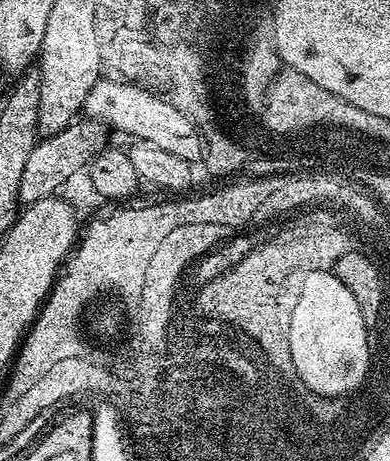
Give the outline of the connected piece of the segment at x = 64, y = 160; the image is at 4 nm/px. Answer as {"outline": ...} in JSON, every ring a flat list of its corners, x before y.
{"outline":[[83,117,78,121,72,121,68,127,61,129,61,133,42,136,33,153,29,153,29,161,25,161,25,173,21,173,20,200,29,204,54,196,62,188,67,177,86,168,91,158,108,146,107,134,108,128,99,120]]}

